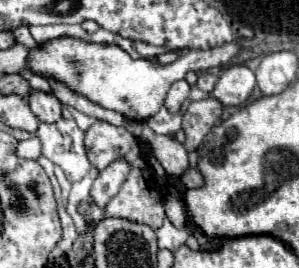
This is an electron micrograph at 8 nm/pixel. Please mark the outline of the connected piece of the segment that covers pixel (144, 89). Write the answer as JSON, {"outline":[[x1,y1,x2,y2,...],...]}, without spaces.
{"outline":[[56,37,30,49,26,69,44,79,64,83,70,91,84,95,104,109,118,111,126,119,146,121,148,117,158,113,164,103,164,95,174,81,184,79,190,69,206,71,220,67,228,63,238,53,238,49,242,49,242,43,232,41,208,51,186,51,186,55,182,55,174,63,160,65,156,59,132,59,122,47,114,43,88,43,76,37]]}

